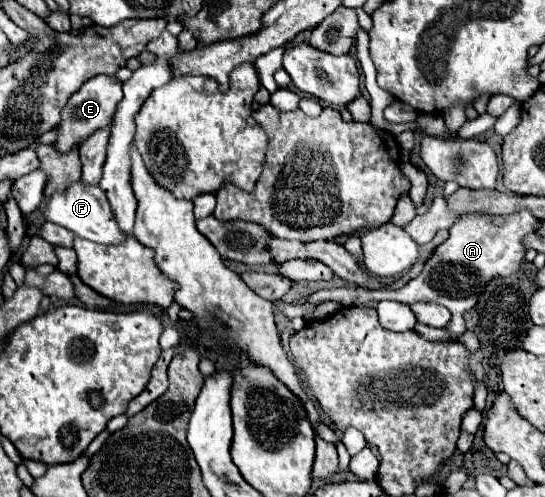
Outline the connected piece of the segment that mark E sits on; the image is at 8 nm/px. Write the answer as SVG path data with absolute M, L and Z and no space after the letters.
M94 76L92 80L84 82L84 86L74 92L66 106L62 108L62 114L60 114L60 124L56 126L58 130L58 136L54 140L54 146L58 152L70 152L74 148L80 148L80 144L84 140L88 140L88 136L92 136L96 130L102 130L110 124L112 116L114 116L114 110L120 102L120 96L122 96L122 84L114 80L114 76Z

